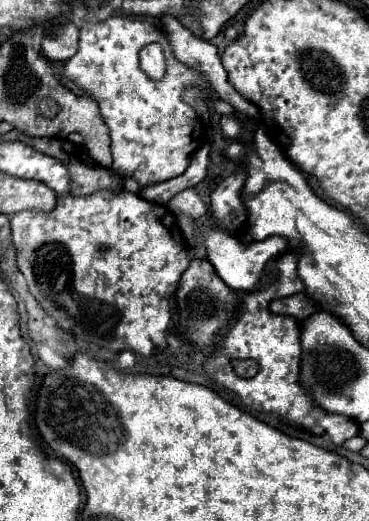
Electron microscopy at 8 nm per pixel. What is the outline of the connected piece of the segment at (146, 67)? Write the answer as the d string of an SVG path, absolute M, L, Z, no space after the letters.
M146 45L140 51L140 65L142 65L142 71L150 79L162 79L166 73L166 59L164 59L162 47L160 45Z

